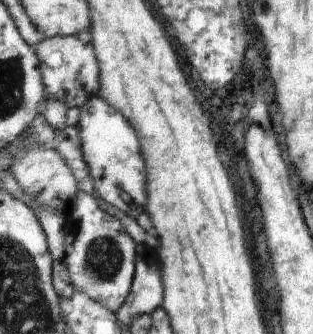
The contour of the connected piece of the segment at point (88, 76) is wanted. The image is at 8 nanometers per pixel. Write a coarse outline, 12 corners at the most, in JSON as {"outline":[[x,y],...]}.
{"outline":[[88,30],[35,47],[47,99],[80,108],[100,89]]}

